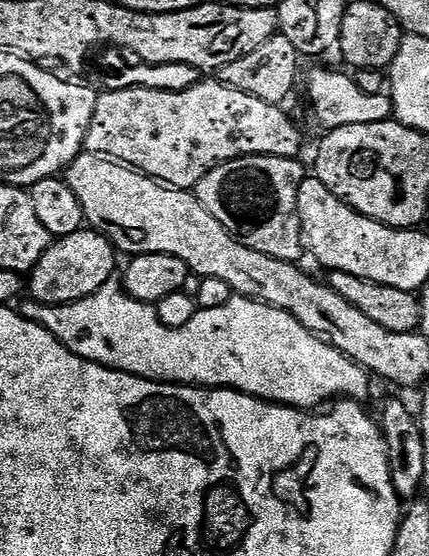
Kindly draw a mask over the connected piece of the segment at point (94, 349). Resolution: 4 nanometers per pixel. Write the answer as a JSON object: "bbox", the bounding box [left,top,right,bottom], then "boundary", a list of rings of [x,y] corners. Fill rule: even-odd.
{"bbox":[20,281,371,409],"boundary":[[[111,281],[95,295],[81,299],[78,303],[65,303],[63,307],[47,307],[44,303],[26,301],[20,307],[20,314],[48,329],[48,333],[55,335],[69,351],[82,359],[156,383],[242,391],[245,395],[255,395],[268,403],[280,403],[283,407],[299,409],[318,409],[321,403],[329,404],[339,397],[362,401],[370,391],[371,380],[367,372],[347,355],[306,331],[304,325],[296,321],[296,317],[280,309],[255,303],[252,299],[235,297],[220,309],[199,309],[186,327],[168,329],[151,304],[136,301],[116,284]]]}

